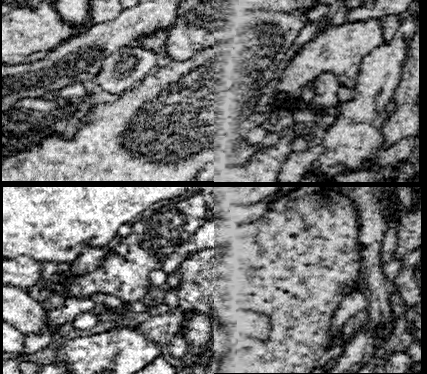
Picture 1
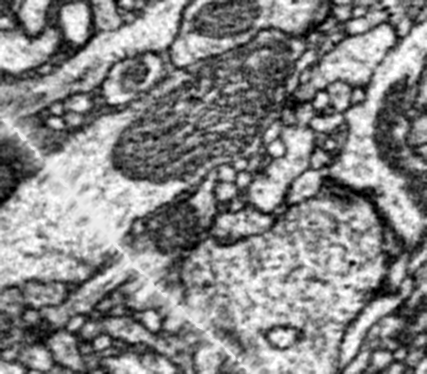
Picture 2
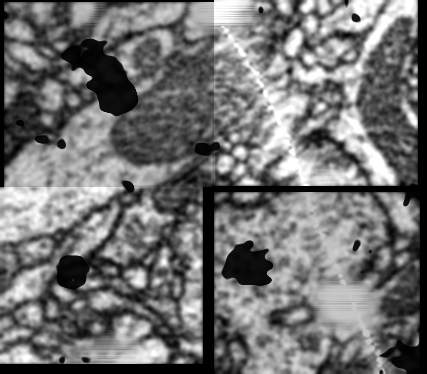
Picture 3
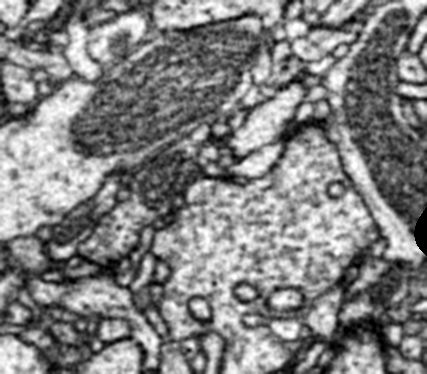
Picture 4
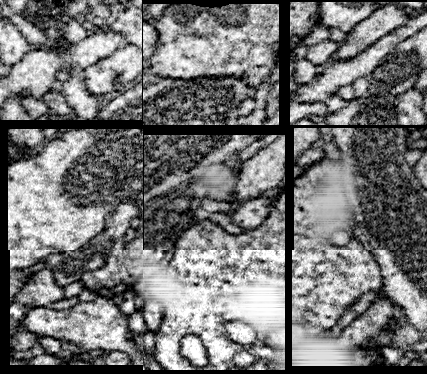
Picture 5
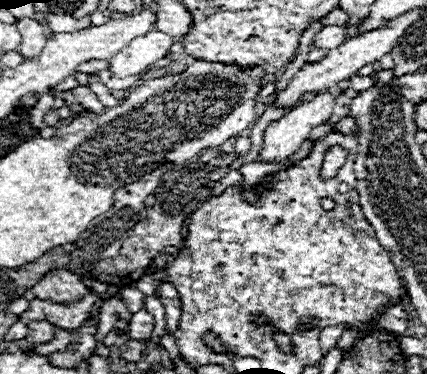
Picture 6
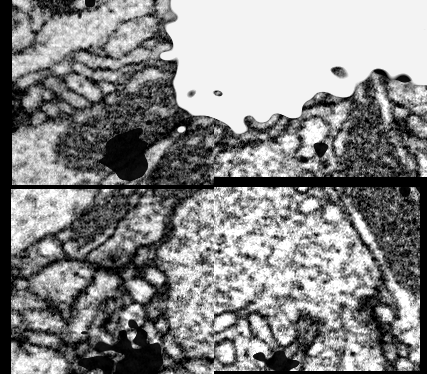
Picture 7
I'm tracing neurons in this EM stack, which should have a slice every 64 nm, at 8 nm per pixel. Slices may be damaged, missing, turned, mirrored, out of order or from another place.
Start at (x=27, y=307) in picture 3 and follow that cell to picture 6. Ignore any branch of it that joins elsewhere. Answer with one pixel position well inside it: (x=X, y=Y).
(x=38, y=332)

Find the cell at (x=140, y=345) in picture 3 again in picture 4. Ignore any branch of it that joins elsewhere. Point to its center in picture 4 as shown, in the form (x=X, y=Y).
(x=118, y=365)

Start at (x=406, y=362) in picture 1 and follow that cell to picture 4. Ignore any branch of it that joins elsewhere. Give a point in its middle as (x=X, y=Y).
(x=413, y=348)

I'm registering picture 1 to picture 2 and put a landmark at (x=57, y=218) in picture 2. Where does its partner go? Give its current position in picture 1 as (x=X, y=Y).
(x=40, y=199)

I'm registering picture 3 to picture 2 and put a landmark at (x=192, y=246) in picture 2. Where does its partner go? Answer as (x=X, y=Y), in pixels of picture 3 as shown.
(x=186, y=212)

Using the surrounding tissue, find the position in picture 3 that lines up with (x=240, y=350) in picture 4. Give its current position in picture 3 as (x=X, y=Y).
(x=263, y=363)

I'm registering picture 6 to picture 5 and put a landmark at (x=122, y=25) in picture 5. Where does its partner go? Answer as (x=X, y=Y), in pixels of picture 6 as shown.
(x=143, y=13)

